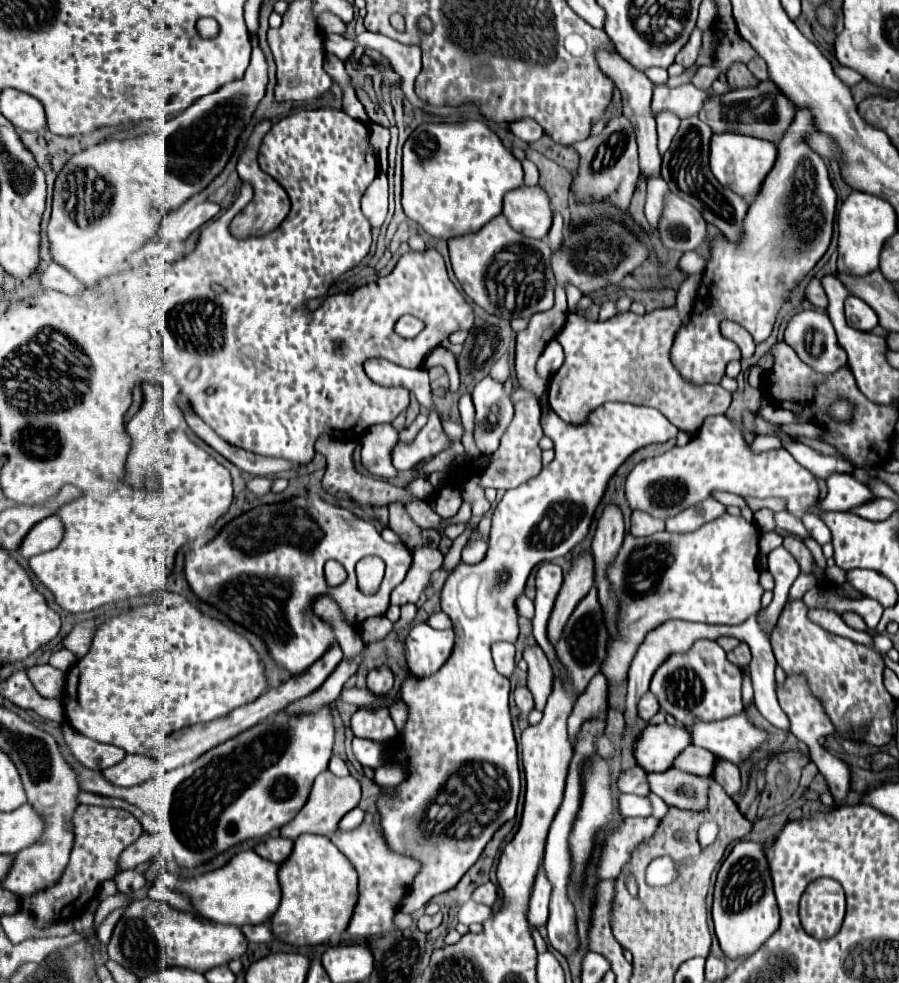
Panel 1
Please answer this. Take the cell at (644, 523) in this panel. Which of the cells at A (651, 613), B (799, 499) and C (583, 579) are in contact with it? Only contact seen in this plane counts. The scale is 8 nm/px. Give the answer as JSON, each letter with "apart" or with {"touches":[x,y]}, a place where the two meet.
{"A":{"touches":[646,535]},"B":{"touches":[649,514]},"C":"apart"}

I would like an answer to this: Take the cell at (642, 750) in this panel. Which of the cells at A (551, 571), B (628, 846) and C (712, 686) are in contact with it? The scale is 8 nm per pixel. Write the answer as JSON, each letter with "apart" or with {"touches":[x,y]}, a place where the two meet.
{"A":"apart","B":"apart","C":{"touches":[682,724]}}

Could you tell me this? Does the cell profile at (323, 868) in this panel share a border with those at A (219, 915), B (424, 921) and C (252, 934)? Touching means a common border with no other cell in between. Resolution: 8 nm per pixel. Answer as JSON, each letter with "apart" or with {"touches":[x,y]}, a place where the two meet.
{"A":{"touches":[281,893]},"B":"apart","C":{"touches":[271,930]}}

